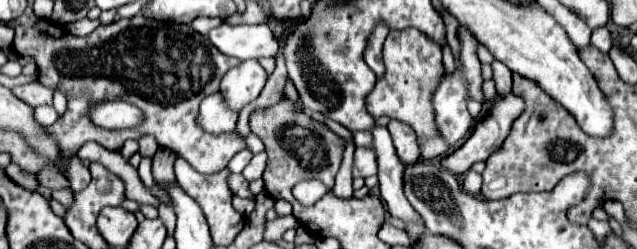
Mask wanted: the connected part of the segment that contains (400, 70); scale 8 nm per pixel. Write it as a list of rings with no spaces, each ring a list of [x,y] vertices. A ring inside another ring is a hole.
[[[414,27],[406,31],[390,31],[384,41],[384,63],[386,73],[376,81],[374,89],[366,97],[368,113],[374,119],[388,115],[390,119],[398,119],[410,125],[418,135],[422,159],[444,155],[448,145],[438,139],[438,129],[434,127],[434,109],[430,109],[430,91],[438,85],[438,79],[444,71],[440,65],[440,47],[430,43],[428,35]]]

